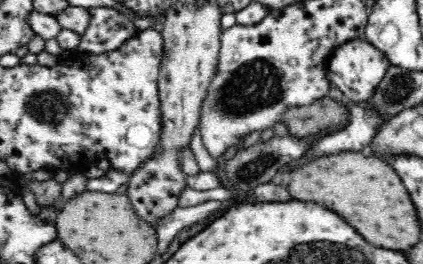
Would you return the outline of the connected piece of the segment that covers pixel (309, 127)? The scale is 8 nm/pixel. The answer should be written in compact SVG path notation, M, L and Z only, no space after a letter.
M324 96L311 104L285 109L282 122L291 135L300 139L331 127L341 130L349 124L349 118L345 103Z

